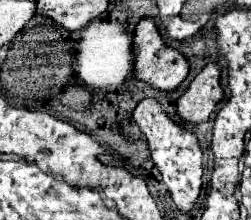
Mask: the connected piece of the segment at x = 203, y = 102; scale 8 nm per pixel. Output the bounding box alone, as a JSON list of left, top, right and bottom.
[176,63,224,125]

